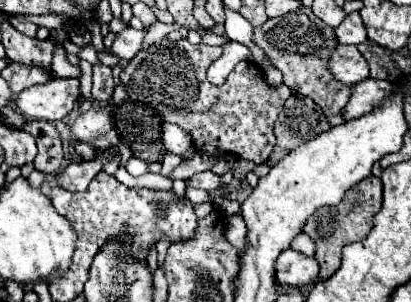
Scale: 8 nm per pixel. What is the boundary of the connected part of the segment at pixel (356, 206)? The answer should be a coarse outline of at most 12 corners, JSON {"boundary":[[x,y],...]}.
{"boundary":[[366,177],[336,207],[304,225],[316,243],[320,279],[340,267],[342,247],[362,241],[382,205]]}

